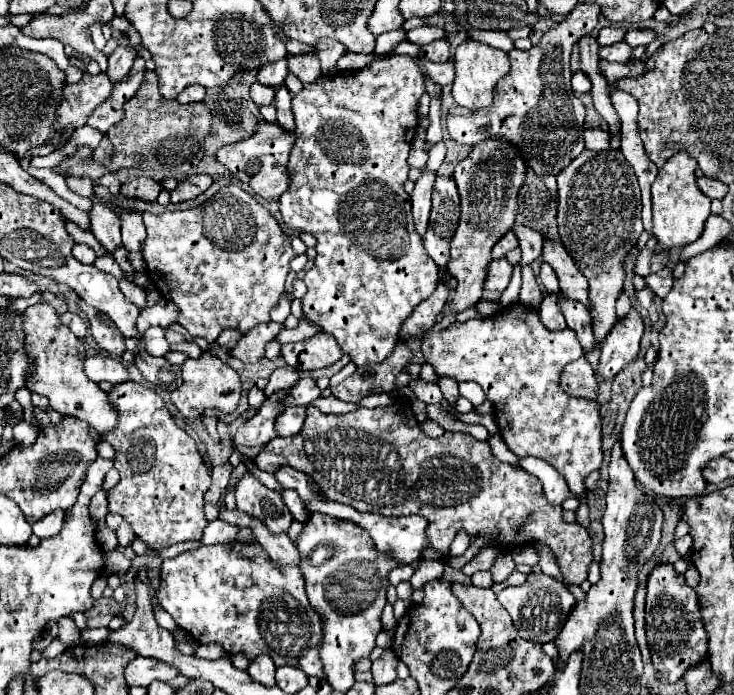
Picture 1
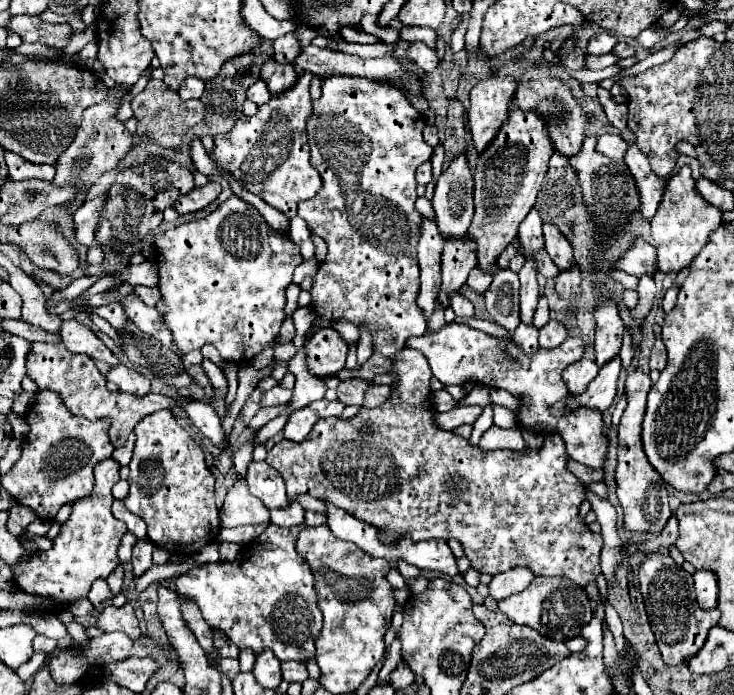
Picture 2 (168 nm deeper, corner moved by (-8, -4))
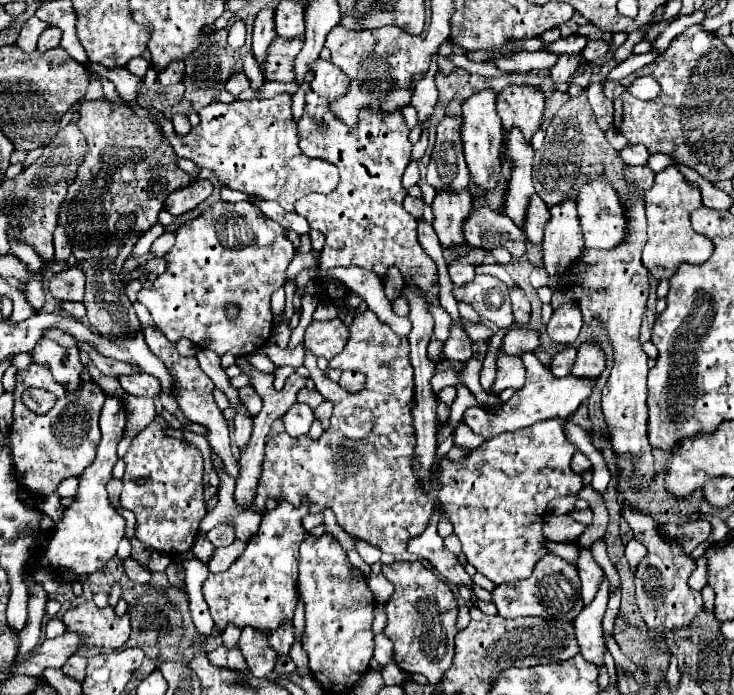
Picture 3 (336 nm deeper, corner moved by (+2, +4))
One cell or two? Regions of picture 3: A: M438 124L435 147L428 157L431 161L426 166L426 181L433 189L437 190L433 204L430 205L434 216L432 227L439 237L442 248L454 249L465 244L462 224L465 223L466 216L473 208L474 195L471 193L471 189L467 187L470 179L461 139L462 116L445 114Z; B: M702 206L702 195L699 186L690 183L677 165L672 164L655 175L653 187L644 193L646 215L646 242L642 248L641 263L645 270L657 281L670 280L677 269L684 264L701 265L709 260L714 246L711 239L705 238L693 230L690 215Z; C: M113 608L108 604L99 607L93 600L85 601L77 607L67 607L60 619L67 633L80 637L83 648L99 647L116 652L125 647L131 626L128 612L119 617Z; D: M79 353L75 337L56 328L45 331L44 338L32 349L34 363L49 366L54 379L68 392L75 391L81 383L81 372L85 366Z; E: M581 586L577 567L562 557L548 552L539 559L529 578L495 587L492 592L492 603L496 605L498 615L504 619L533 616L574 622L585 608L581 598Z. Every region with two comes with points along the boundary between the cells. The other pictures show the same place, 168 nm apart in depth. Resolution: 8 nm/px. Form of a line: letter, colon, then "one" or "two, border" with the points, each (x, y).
A: two, border (466, 188), (451, 189), (437, 190)
B: one
C: one
D: two, border (43, 338), (54, 340), (65, 347), (75, 346)
E: one

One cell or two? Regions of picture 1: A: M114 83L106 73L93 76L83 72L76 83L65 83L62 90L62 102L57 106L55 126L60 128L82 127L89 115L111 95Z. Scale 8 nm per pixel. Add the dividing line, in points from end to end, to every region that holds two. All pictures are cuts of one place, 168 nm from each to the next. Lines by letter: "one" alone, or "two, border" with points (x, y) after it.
A: one

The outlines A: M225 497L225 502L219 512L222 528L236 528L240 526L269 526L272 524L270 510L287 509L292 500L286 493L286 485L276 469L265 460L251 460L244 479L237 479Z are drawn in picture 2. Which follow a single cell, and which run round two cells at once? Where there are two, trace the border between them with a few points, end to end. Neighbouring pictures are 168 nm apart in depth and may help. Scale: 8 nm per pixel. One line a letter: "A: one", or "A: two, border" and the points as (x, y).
A: two, border (245, 479), (247, 489), (269, 510)

